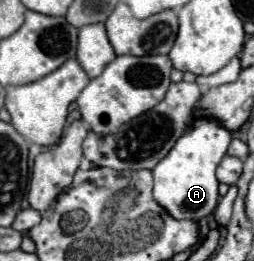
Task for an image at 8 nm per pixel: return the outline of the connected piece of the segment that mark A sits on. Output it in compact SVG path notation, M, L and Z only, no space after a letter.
M198 119L192 129L176 141L170 153L156 165L154 173L154 199L160 207L168 211L174 219L200 221L214 213L218 205L218 179L216 167L226 155L226 149L232 141L232 133L220 127L216 121Z

